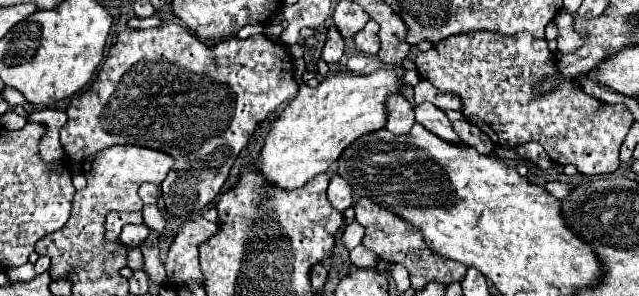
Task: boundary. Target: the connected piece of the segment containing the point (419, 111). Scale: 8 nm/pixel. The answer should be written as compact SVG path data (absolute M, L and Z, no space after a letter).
M421 104L419 108L413 108L413 110L415 110L417 124L425 126L429 132L433 132L435 136L439 136L449 144L463 144L463 140L455 134L451 120L445 116L443 110L431 108L431 104Z

